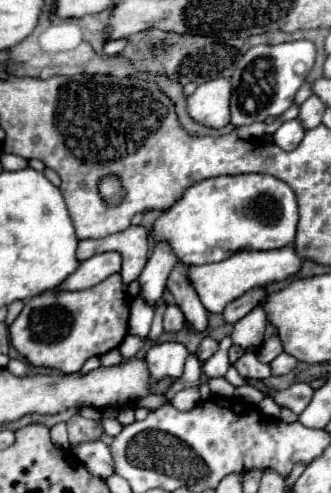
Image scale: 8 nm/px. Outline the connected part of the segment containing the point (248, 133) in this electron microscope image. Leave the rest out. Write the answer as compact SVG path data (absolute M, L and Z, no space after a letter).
M277 118L271 124L265 124L264 122L257 122L251 125L241 126L237 128L237 134L239 138L244 140L259 138L262 137L264 134L273 134L281 124L282 122L279 118Z

